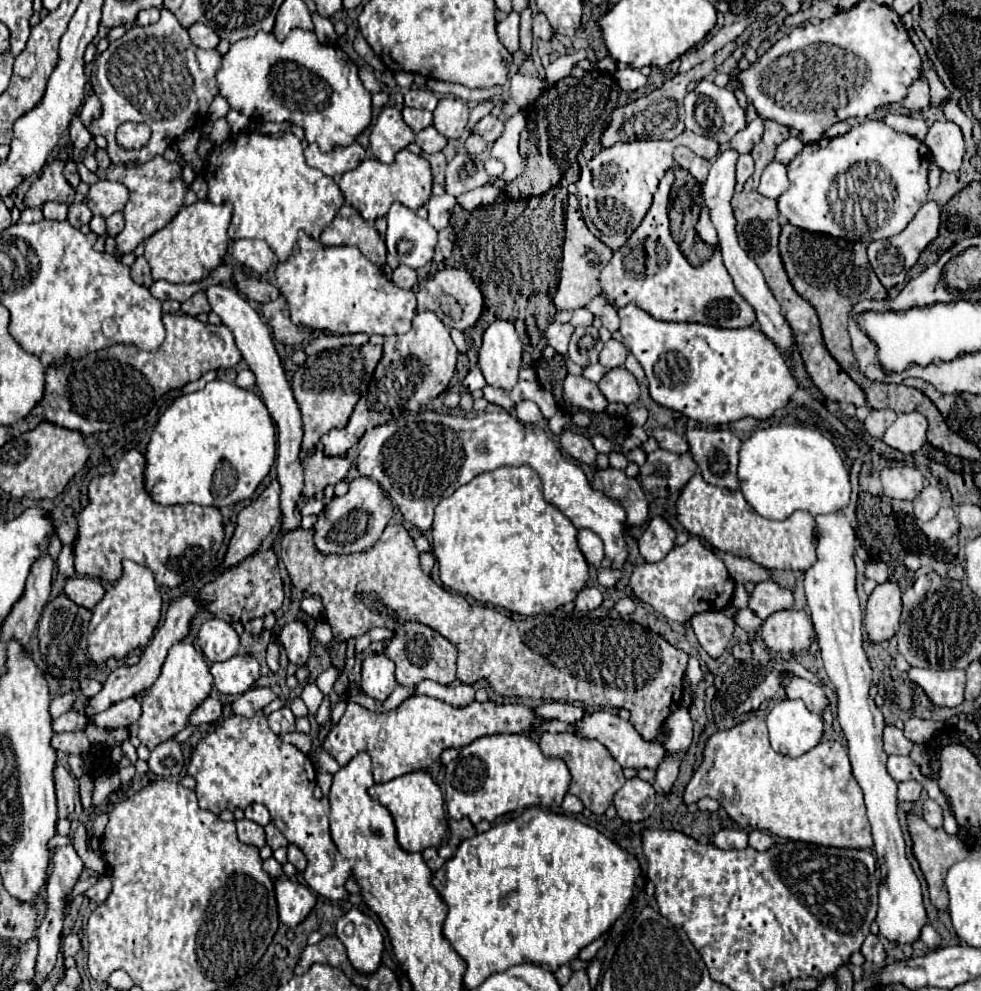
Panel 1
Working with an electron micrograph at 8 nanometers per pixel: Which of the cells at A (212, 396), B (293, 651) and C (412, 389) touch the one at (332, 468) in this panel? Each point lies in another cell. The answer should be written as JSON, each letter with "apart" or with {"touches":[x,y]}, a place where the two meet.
{"A":"apart","B":"apart","C":{"touches":[328,456]}}

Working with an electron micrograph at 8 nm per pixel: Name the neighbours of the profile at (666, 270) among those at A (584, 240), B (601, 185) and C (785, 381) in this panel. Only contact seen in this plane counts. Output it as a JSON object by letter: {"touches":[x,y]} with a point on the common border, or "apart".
{"A":{"touches":[600,274]},"B":{"touches":[646,213]},"C":{"touches":[683,321]}}

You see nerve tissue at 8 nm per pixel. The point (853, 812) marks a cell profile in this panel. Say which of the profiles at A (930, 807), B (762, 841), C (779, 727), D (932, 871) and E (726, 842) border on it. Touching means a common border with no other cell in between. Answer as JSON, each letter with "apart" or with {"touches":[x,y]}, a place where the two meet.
{"A":"apart","B":{"touches":[761,830]},"C":{"touches":[781,752]},"D":"apart","E":{"touches":[742,828]}}

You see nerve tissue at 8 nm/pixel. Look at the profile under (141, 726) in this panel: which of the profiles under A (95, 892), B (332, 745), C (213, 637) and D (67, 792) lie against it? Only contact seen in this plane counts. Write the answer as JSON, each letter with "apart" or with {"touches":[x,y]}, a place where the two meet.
{"A":"apart","B":"apart","C":{"touches":[204,657]},"D":"apart"}

